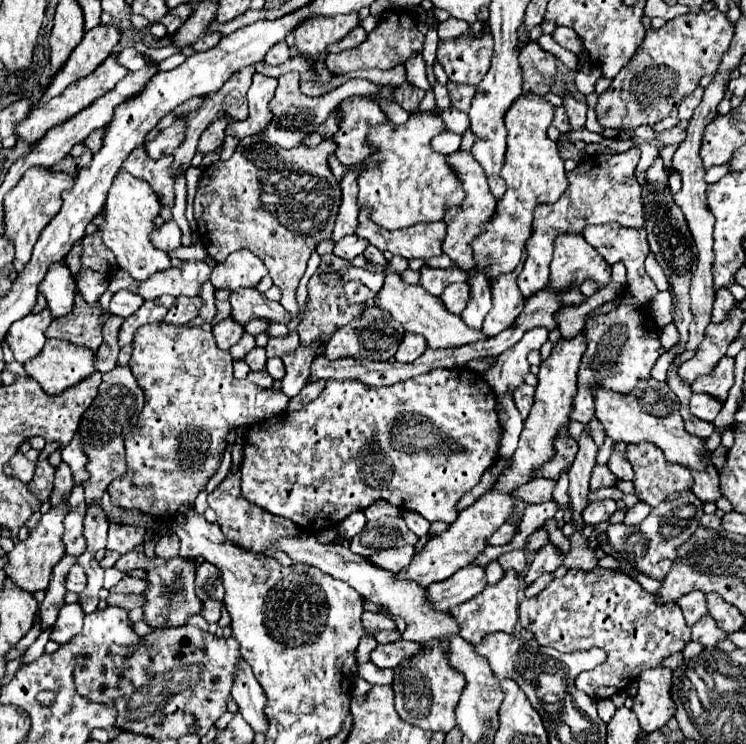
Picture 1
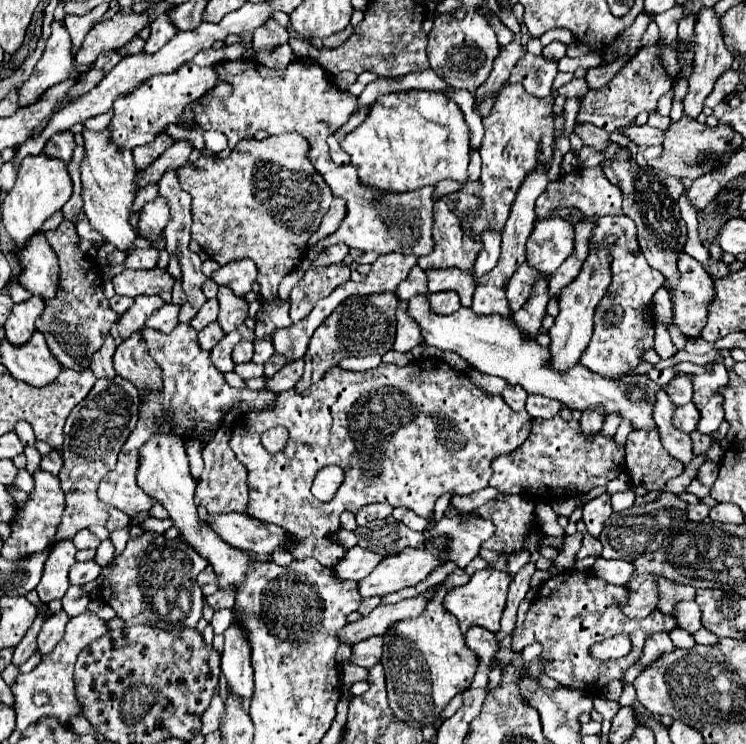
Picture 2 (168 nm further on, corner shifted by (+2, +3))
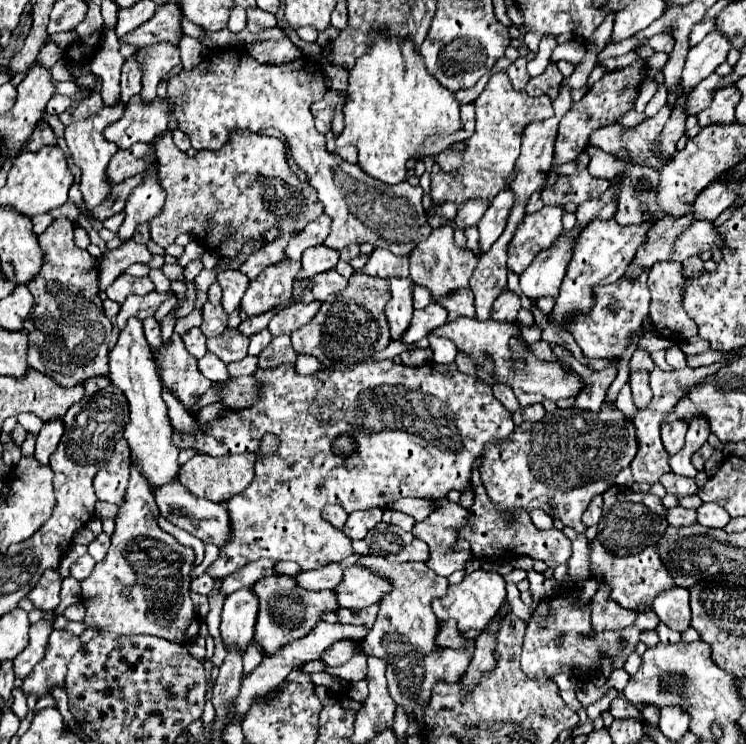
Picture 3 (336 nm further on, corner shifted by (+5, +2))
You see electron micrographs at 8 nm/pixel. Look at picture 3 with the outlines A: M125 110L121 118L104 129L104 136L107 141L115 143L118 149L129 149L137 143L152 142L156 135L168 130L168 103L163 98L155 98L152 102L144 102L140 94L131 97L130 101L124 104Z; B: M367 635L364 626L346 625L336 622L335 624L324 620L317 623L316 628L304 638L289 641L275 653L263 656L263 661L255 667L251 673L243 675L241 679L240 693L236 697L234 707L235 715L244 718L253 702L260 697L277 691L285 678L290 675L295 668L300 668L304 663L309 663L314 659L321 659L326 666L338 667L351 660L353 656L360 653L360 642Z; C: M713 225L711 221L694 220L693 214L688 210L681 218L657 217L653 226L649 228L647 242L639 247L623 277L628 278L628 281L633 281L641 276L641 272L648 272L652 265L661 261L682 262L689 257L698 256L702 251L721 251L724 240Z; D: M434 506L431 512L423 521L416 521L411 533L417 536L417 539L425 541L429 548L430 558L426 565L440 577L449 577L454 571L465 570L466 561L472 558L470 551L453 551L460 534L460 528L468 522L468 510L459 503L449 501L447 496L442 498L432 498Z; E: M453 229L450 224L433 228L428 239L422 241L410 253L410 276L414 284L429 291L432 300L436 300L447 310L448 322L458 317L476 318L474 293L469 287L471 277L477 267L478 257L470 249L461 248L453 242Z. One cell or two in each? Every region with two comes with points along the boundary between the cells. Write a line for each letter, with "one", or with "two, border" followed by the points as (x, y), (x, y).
A: one
B: two, border (358, 643), (354, 639), (348, 638), (336, 640), (320, 655), (320, 658)
C: two, border (694, 220), (676, 237), (666, 260)
D: one
E: two, border (468, 286), (442, 295), (436, 300)

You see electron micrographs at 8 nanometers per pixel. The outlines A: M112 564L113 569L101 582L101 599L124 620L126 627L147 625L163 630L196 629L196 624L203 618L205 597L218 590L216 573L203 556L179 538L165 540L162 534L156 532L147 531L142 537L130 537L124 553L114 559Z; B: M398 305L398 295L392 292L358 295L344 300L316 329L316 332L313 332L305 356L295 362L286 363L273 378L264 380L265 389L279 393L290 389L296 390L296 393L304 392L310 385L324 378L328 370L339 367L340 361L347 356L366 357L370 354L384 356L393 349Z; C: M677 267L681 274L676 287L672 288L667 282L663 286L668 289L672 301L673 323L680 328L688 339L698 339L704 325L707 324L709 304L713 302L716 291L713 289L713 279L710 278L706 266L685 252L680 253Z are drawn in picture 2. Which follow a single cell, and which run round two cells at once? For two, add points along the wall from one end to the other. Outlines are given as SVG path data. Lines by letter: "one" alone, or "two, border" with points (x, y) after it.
A: two, border (208, 566), (196, 577), (197, 584), (204, 597)
B: two, border (303, 357), (303, 373), (297, 380), (294, 388)
C: one

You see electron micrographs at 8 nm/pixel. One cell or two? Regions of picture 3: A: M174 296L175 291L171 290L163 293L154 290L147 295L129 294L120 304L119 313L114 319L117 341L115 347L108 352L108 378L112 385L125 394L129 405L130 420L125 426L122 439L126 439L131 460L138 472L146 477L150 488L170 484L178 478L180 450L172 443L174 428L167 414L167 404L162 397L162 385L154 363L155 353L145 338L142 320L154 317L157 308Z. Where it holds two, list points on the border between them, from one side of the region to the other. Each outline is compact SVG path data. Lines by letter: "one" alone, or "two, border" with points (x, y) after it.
A: two, border (142, 319), (137, 316), (131, 316), (125, 322), (124, 327), (117, 331)

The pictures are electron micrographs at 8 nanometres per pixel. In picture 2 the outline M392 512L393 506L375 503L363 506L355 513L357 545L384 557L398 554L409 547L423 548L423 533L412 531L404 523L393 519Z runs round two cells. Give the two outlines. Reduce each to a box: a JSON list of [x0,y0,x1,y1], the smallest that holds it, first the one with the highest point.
[[355,503,393,526],[354,518,423,557]]

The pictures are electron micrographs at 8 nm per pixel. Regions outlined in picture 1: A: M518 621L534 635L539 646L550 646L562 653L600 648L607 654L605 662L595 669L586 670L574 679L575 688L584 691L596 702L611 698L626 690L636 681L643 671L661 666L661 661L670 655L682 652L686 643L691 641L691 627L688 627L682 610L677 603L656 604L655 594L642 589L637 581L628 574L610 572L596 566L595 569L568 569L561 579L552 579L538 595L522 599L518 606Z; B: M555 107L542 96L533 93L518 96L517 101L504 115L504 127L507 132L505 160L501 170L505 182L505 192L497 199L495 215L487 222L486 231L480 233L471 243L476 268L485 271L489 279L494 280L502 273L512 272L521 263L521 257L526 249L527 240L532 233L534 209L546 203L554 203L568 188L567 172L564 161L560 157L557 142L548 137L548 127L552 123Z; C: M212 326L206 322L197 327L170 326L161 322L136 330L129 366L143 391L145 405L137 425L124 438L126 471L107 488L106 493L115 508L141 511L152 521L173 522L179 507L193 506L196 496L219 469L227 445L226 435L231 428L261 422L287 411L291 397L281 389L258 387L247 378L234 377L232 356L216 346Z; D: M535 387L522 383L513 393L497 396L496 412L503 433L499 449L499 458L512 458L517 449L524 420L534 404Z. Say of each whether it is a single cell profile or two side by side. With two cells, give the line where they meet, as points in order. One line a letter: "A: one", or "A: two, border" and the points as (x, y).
A: one
B: one
C: one
D: two, border (512, 393), (514, 406), (523, 420)

